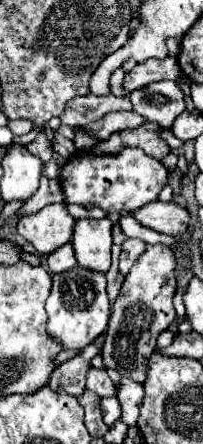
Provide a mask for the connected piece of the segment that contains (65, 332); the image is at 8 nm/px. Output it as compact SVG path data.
M72 268L52 276L52 292L46 300L48 334L54 336L66 350L84 350L94 338L106 330L110 316L110 302L106 294L106 274L88 268Z

